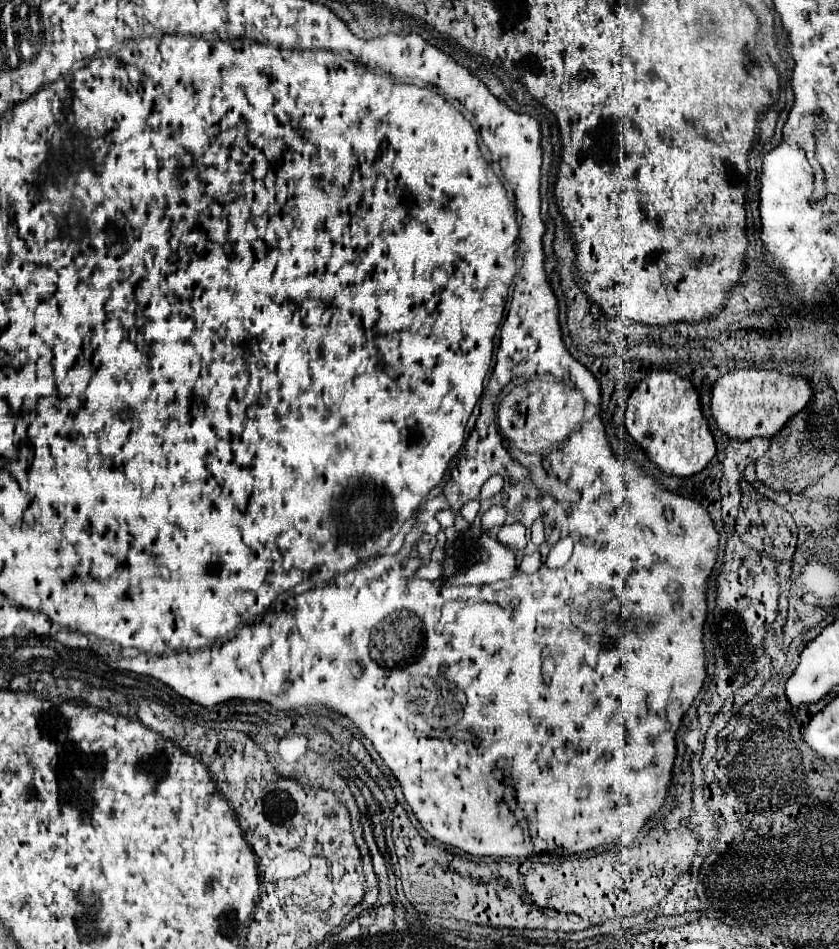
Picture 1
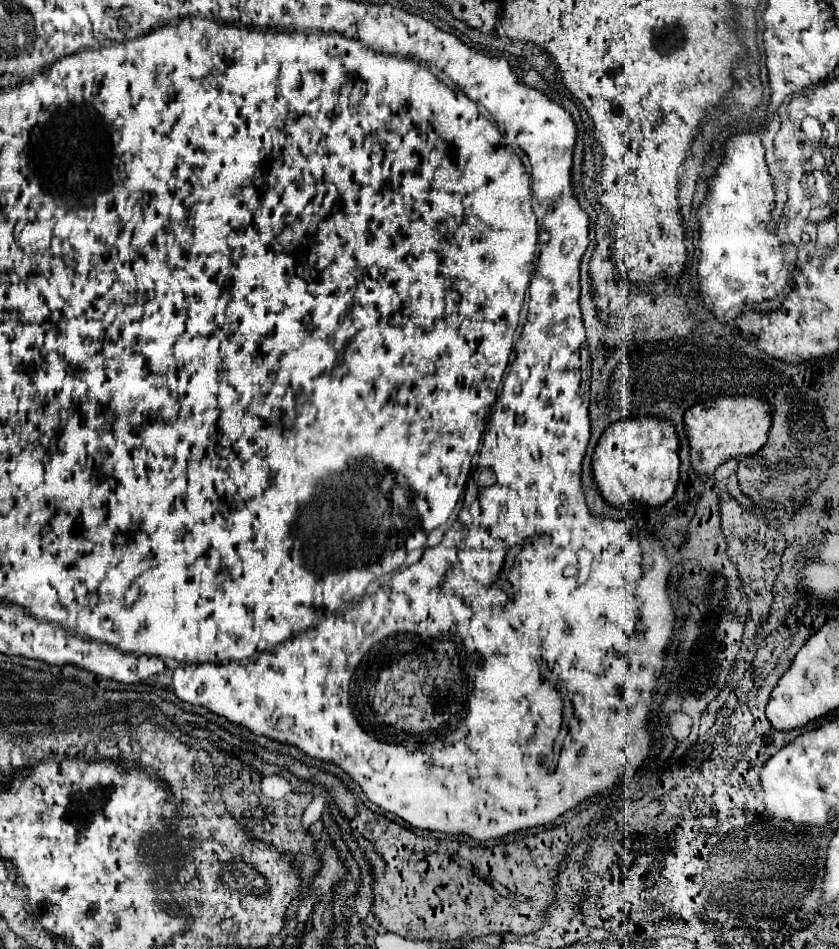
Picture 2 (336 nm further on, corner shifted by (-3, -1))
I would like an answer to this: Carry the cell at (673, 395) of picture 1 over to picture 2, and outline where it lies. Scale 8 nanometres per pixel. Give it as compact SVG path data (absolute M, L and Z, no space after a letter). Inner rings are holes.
M644 416L636 420L618 420L610 424L592 458L594 478L602 496L614 504L624 506L628 502L644 502L648 506L662 506L672 498L680 482L680 440L674 424L666 418Z

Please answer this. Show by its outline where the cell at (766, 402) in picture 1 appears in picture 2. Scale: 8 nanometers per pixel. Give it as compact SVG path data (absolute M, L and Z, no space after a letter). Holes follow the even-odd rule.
M718 396L688 408L684 422L690 438L692 468L712 474L726 460L752 456L766 444L768 428L772 426L772 406L756 396Z

